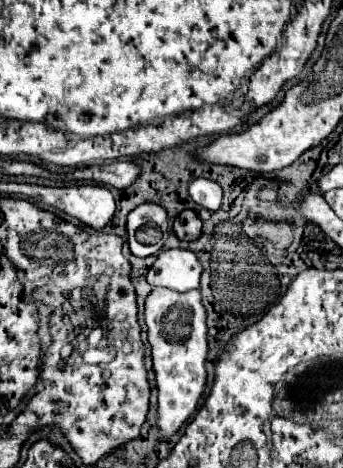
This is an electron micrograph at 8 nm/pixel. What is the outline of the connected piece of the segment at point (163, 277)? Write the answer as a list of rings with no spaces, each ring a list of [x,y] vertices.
[[[165,250],[159,252],[155,264],[147,274],[151,286],[165,286],[177,292],[187,292],[199,288],[201,264],[191,250]]]

